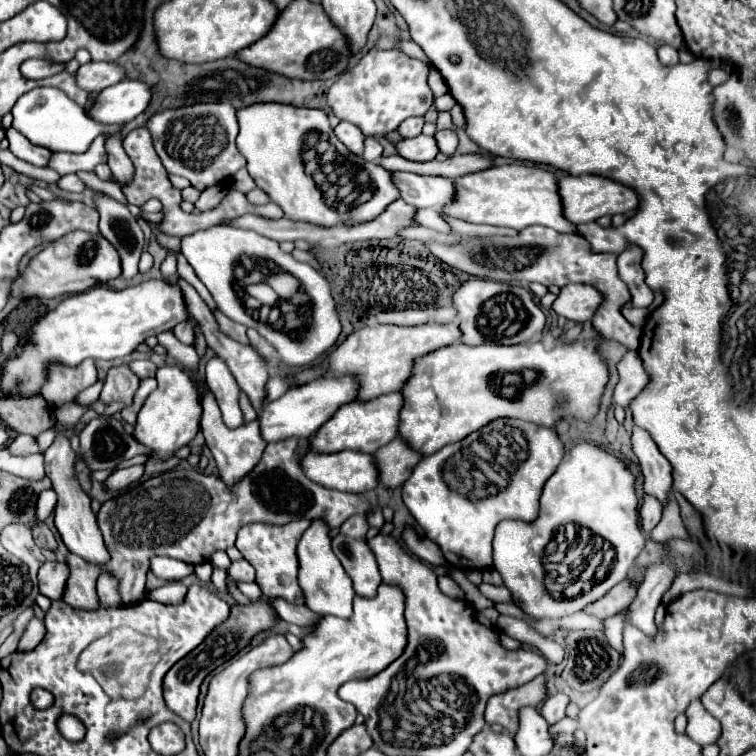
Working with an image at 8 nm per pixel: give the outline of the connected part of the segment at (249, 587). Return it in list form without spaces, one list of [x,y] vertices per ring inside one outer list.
[[[238,582],[238,590],[240,590],[244,596],[248,596],[250,600],[260,600],[260,596],[262,596],[256,582],[252,582],[252,584],[248,584],[248,582]]]

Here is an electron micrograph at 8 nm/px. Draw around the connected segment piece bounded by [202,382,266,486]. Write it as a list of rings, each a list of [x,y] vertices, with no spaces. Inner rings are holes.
[[[202,382],[202,388],[204,388],[204,396],[202,396],[202,408],[204,408],[202,430],[204,430],[206,446],[214,454],[214,460],[218,464],[218,472],[220,472],[220,478],[224,480],[224,484],[234,486],[236,482],[240,482],[260,462],[260,456],[262,456],[266,444],[264,444],[262,436],[260,436],[257,419],[254,422],[236,428],[236,430],[232,430],[226,424],[222,424],[222,414],[220,414],[220,408],[216,404],[216,398],[212,396],[212,392],[208,392],[208,384],[206,382]]]

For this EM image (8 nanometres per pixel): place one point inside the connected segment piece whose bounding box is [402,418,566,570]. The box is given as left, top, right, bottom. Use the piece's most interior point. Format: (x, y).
(458, 495)

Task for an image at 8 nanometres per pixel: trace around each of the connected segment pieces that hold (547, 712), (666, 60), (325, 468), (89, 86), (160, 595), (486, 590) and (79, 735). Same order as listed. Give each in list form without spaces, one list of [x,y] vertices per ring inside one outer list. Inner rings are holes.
[[[562,692],[548,696],[540,708],[540,714],[548,720],[548,724],[556,724],[558,720],[562,720],[566,716],[566,708],[570,704],[570,698]]]
[[[662,44],[662,46],[658,48],[658,58],[660,58],[660,62],[662,62],[664,66],[674,66],[674,64],[680,62],[678,50],[676,50],[674,46],[668,46],[668,44]]]
[[[354,450],[336,454],[306,454],[300,466],[308,480],[330,490],[364,494],[378,486],[378,470],[372,454]]]
[[[88,62],[78,68],[74,78],[82,90],[92,94],[120,82],[124,78],[124,70],[114,62]]]
[[[168,582],[160,588],[154,588],[146,592],[146,598],[152,602],[162,602],[162,604],[178,604],[186,596],[186,586],[180,582]]]
[[[482,582],[480,586],[478,586],[478,590],[480,590],[480,594],[484,594],[486,598],[490,598],[490,600],[494,600],[494,602],[514,602],[514,600],[512,600],[512,594],[508,592],[508,588],[504,588],[504,585],[494,586]]]
[[[68,714],[60,716],[58,728],[60,728],[60,734],[72,742],[80,742],[86,733],[84,724],[80,724],[80,720],[76,720],[76,716],[68,716]]]

